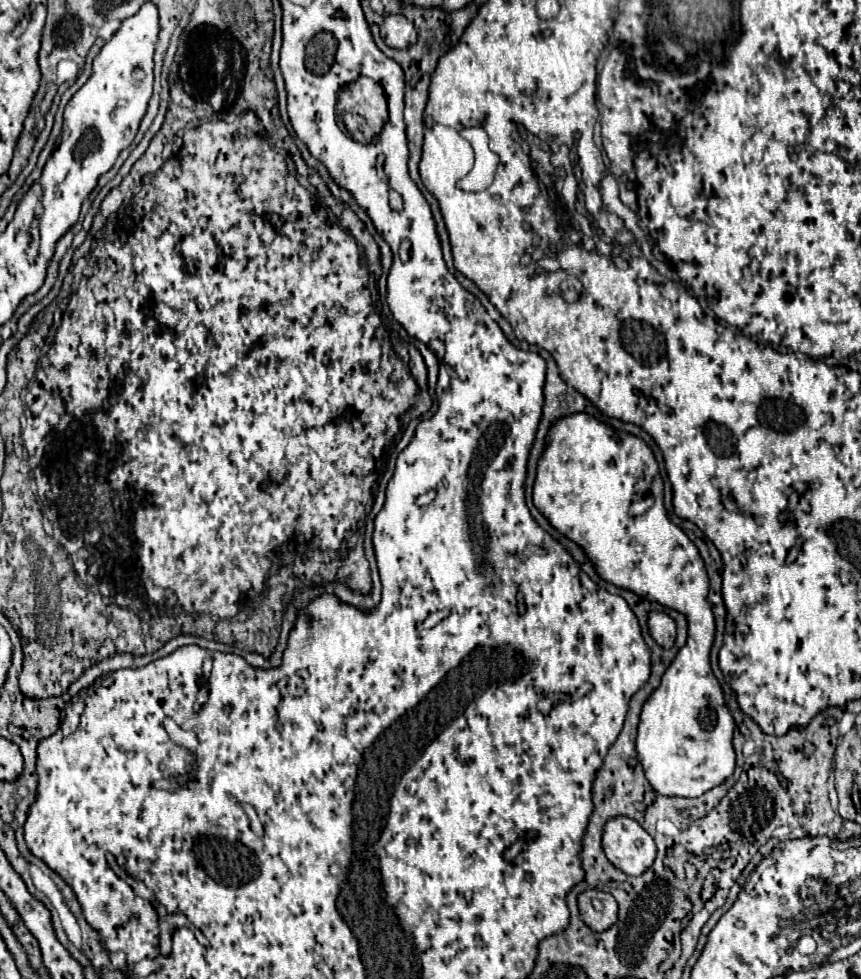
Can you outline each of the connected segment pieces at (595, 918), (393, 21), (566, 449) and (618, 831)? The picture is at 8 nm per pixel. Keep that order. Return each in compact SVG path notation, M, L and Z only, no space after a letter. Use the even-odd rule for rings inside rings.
M586 890L584 894L578 896L578 906L580 906L582 920L594 932L604 932L618 920L618 904L612 894Z
M388 14L380 26L380 36L390 48L408 48L414 34L414 24L402 14Z
M572 414L558 420L548 432L548 446L538 462L538 476L534 484L534 506L548 518L548 522L584 548L598 574L618 588L626 588L642 598L656 600L666 608L682 612L688 620L688 640L678 650L676 658L662 676L658 690L648 698L642 708L636 752L644 768L644 776L650 786L662 796L696 798L704 792L720 786L734 774L736 758L732 748L734 718L724 704L724 694L710 668L710 648L714 642L714 616L706 600L708 576L704 560L694 542L668 520L664 506L663 481L659 476L658 462L644 440L616 432L610 426L598 422L590 414ZM642 494L654 494L654 506L642 516L630 516L628 508Z
M624 816L606 822L602 846L606 858L628 876L644 874L656 858L652 836L636 820Z

